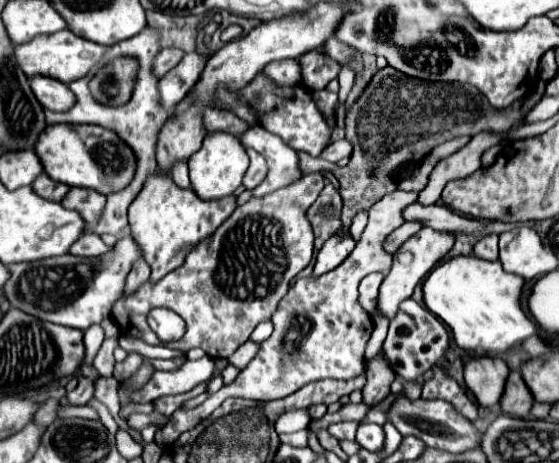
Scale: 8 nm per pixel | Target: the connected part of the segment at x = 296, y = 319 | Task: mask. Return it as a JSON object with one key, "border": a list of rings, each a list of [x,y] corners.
{"border":[[[397,190],[375,202],[369,210],[369,224],[361,236],[361,242],[347,256],[347,260],[319,278],[297,280],[295,286],[291,286],[285,298],[279,302],[279,308],[271,318],[275,324],[273,334],[261,344],[259,354],[249,362],[249,366],[241,370],[231,384],[223,386],[217,394],[213,394],[195,410],[177,410],[171,416],[171,422],[167,422],[155,434],[155,442],[159,446],[169,446],[183,432],[195,428],[201,420],[205,420],[217,406],[220,406],[221,400],[229,396],[269,402],[285,398],[299,390],[303,384],[315,380],[349,380],[359,376],[365,366],[363,352],[373,330],[373,320],[357,302],[357,286],[371,272],[379,270],[387,274],[391,270],[391,254],[383,250],[383,240],[387,238],[387,234],[391,234],[405,222],[401,210],[405,210],[405,206],[413,204],[415,200],[415,192]]]}

